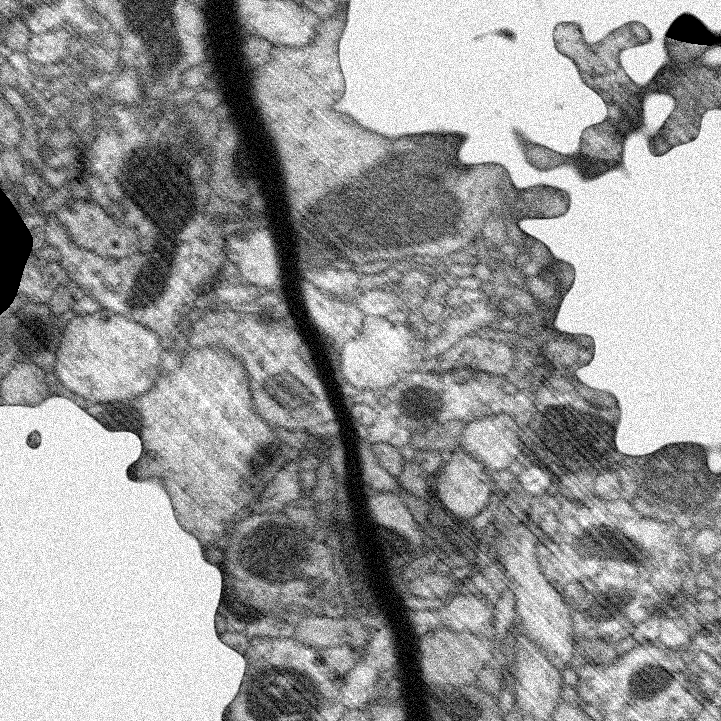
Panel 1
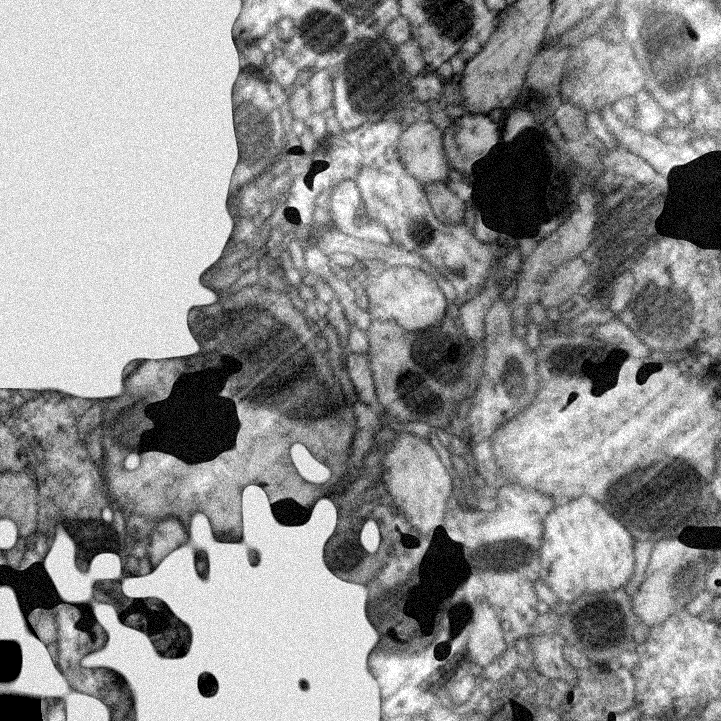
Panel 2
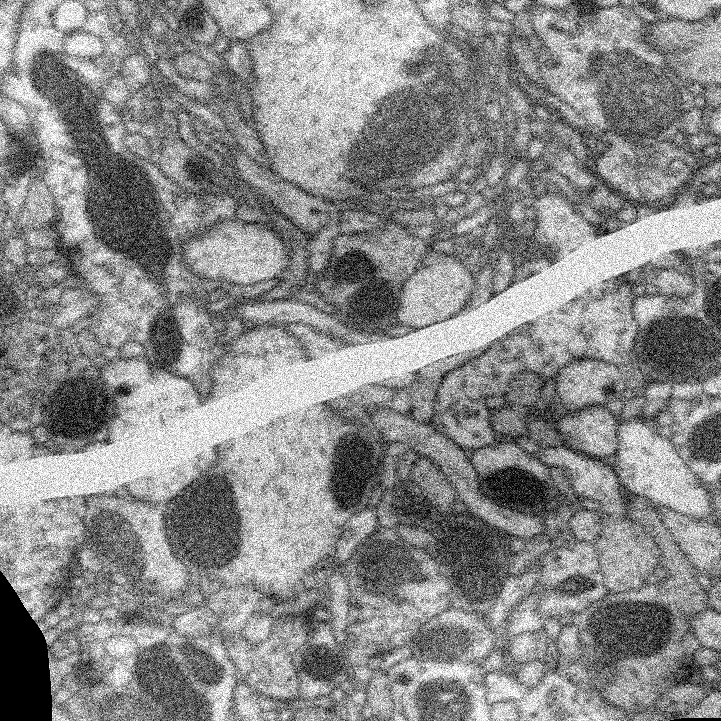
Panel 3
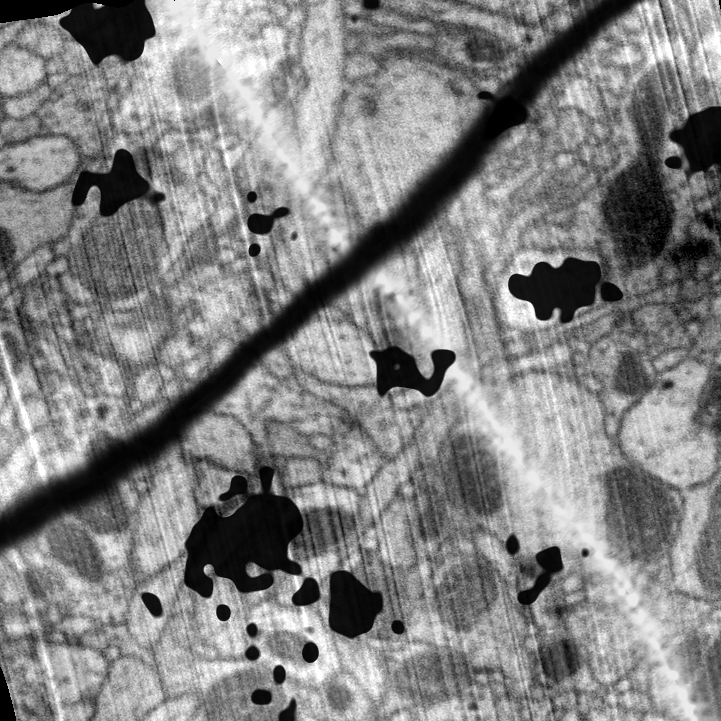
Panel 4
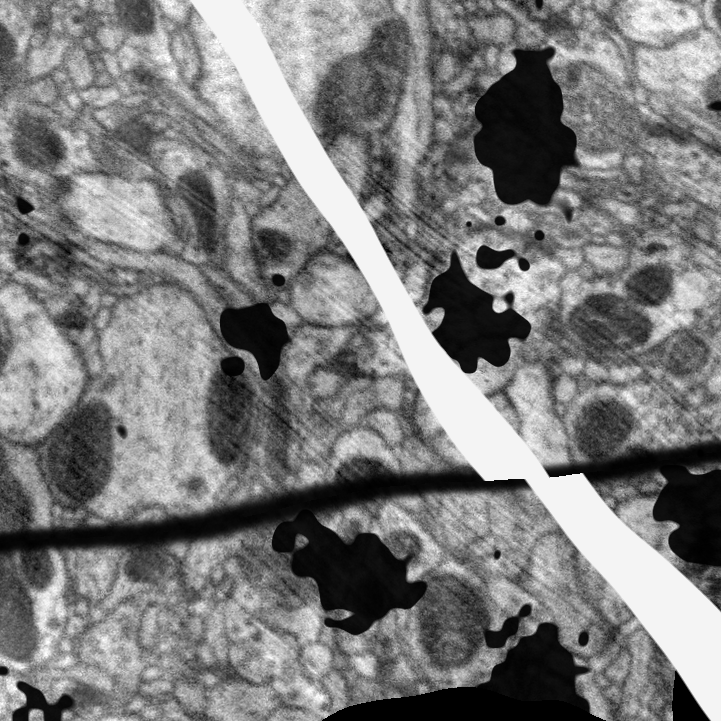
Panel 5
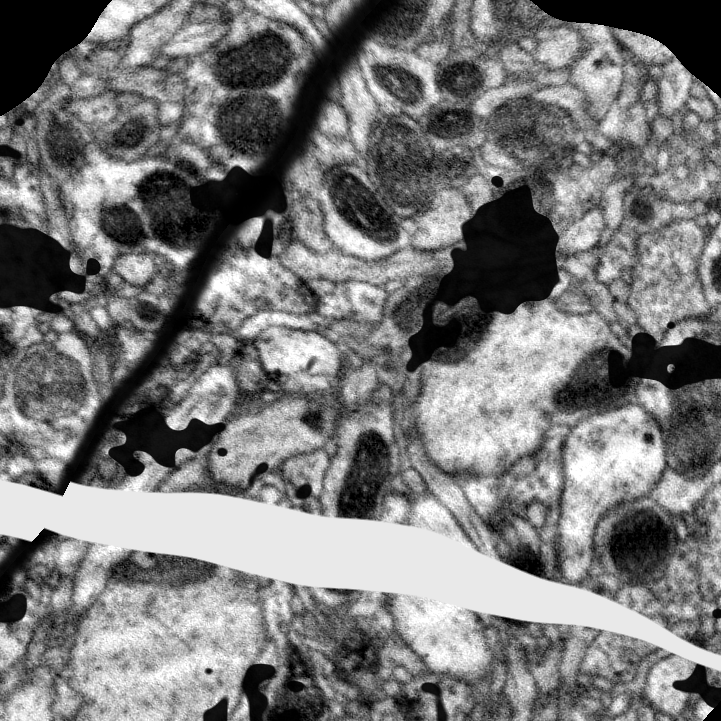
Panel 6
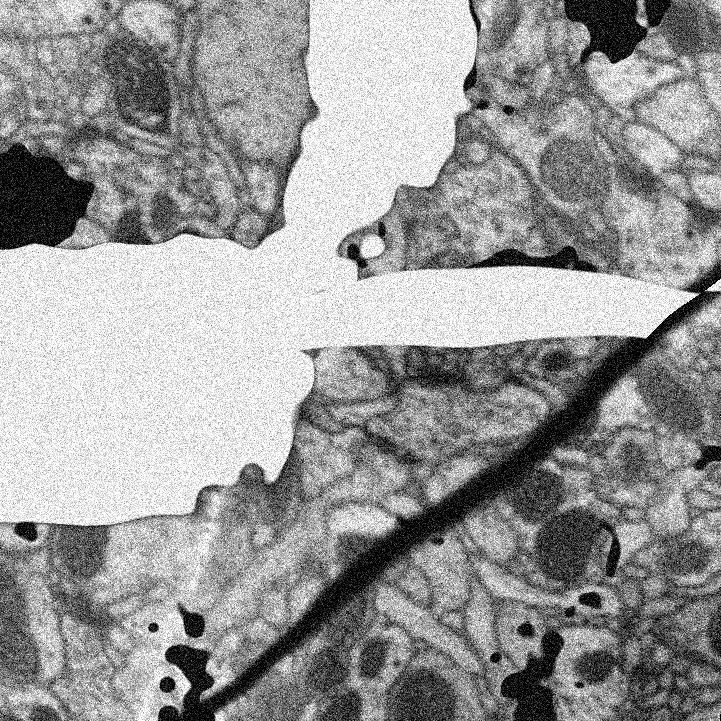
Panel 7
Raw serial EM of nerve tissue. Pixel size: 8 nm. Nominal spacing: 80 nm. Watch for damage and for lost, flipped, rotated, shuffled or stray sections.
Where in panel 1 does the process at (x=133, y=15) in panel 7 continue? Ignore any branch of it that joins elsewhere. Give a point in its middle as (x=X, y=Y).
(x=281, y=21)

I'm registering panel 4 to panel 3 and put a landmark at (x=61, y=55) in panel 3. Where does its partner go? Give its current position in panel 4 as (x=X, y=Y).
(x=649, y=60)

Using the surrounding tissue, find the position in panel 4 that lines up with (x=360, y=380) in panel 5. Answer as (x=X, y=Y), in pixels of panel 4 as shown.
(x=326, y=439)

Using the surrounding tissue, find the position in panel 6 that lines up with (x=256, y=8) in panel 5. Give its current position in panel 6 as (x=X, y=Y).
(x=216, y=676)

